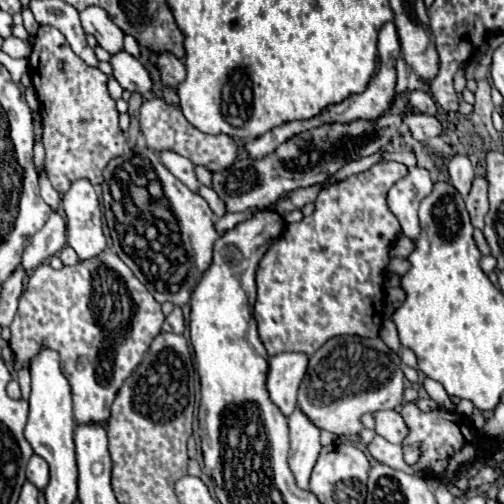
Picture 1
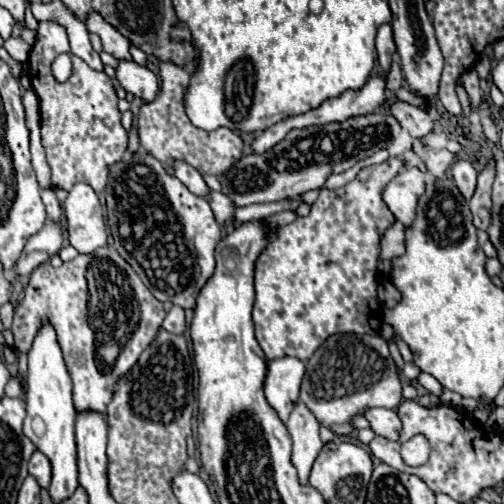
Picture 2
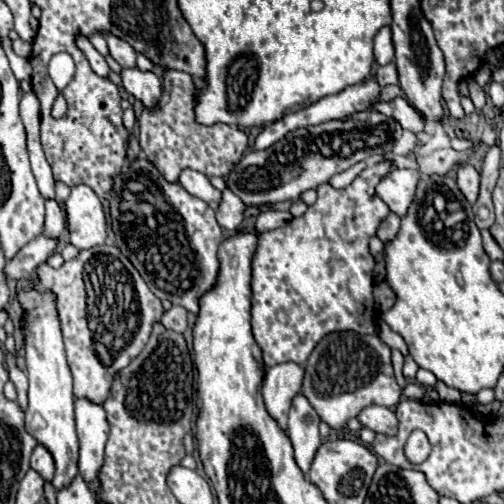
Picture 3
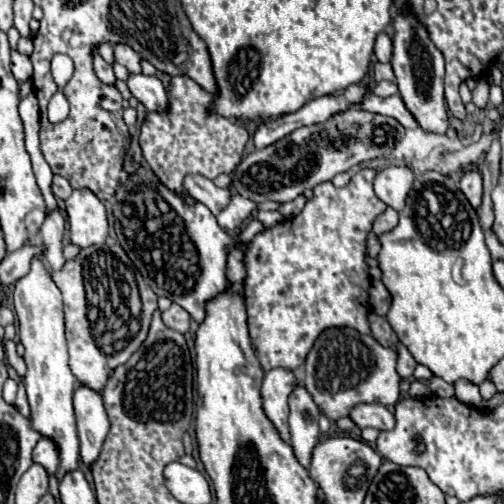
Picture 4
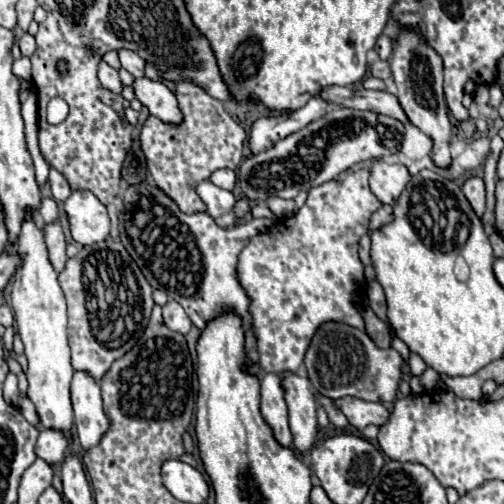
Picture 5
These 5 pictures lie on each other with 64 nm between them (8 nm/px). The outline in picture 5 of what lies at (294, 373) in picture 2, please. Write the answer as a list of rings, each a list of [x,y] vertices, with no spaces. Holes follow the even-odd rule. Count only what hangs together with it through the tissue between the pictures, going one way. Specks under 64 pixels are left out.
[[[264,374],[262,380],[262,416],[270,424],[276,440],[282,446],[292,444],[292,434],[288,428],[288,408],[284,400],[284,386],[280,374]]]

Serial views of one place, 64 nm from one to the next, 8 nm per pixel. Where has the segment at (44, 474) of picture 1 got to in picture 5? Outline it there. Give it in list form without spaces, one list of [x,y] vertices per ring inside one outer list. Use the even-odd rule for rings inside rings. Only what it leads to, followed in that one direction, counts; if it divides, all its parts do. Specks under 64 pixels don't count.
[[[40,430],[38,442],[36,442],[38,458],[42,458],[50,466],[54,466],[54,464],[62,462],[62,458],[66,456],[66,450],[68,450],[68,444],[64,444],[64,436],[60,436],[60,432]]]

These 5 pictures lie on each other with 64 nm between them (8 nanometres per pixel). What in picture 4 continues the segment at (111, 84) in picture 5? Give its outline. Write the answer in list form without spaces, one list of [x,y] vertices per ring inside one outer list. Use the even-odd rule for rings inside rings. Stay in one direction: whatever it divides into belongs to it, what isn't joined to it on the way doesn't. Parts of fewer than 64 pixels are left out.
[[[96,50],[92,52],[92,58],[94,58],[94,72],[96,72],[96,76],[98,76],[104,84],[114,84],[116,76],[114,76],[114,72],[112,72],[112,66],[110,66],[108,62],[104,62],[104,58],[102,58]]]

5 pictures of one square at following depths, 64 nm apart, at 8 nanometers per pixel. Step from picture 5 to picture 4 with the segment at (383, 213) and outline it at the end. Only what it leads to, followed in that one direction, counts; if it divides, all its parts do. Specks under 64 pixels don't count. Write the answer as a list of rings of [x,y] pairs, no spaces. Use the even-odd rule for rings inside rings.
[[[388,208],[388,210],[374,222],[372,231],[374,234],[384,234],[384,232],[394,230],[396,224],[398,224],[398,212],[392,210],[392,208]]]

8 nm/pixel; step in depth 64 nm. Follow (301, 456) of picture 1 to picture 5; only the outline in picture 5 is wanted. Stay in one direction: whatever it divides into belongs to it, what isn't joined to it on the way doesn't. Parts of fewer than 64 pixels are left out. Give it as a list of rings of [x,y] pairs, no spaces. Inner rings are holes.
[[[284,372],[286,404],[290,412],[290,432],[294,436],[294,448],[304,454],[312,448],[318,422],[316,422],[316,398],[308,378],[300,378],[292,372]]]

